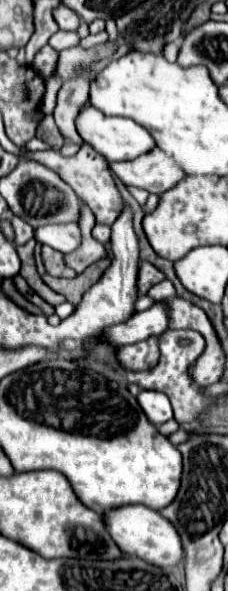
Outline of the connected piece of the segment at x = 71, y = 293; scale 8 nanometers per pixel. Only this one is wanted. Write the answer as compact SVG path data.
M106 259L96 261L96 263L92 263L84 273L76 275L74 279L54 279L54 277L48 277L48 275L44 275L42 279L44 279L44 283L46 283L52 291L64 295L66 301L70 301L72 305L78 305L84 289L88 289L94 281L100 279L100 273L102 273L104 265L108 265Z

